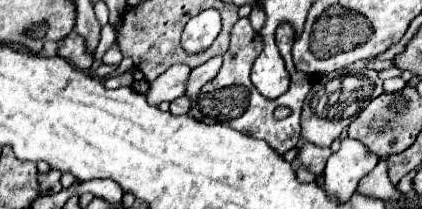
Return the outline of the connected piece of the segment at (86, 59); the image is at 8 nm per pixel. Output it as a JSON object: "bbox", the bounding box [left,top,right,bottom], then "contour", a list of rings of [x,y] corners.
{"bbox":[56,31,92,71],"contour":[[[72,31],[66,39],[58,43],[56,55],[68,59],[76,69],[88,71],[92,67],[92,57],[86,53],[86,45],[82,43],[82,37],[76,31]]]}

